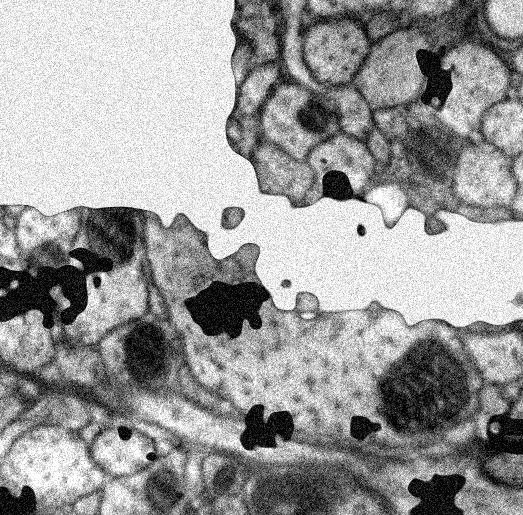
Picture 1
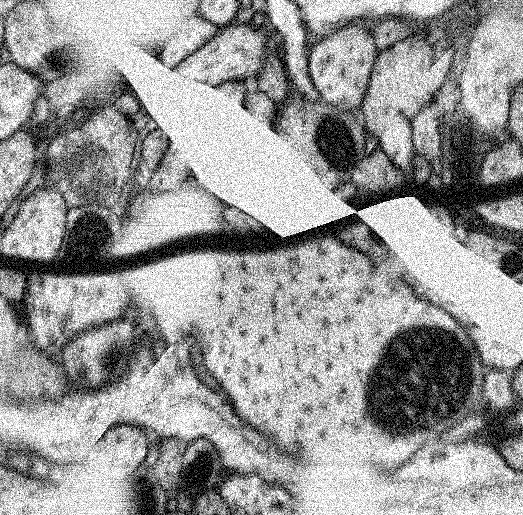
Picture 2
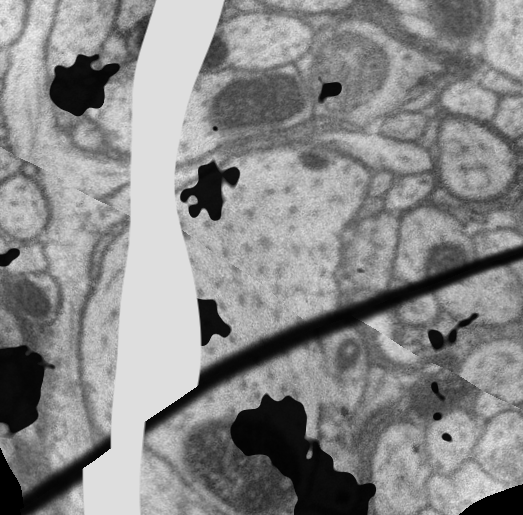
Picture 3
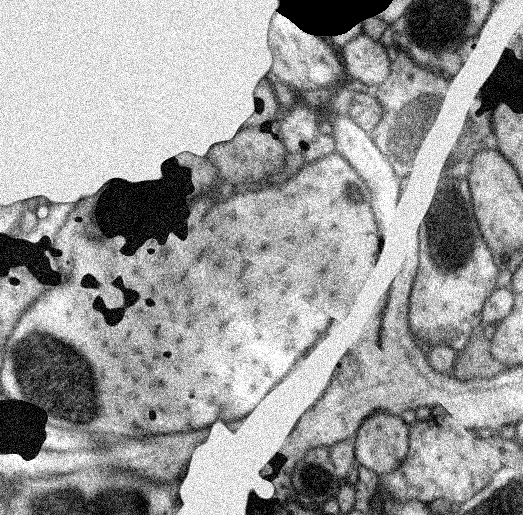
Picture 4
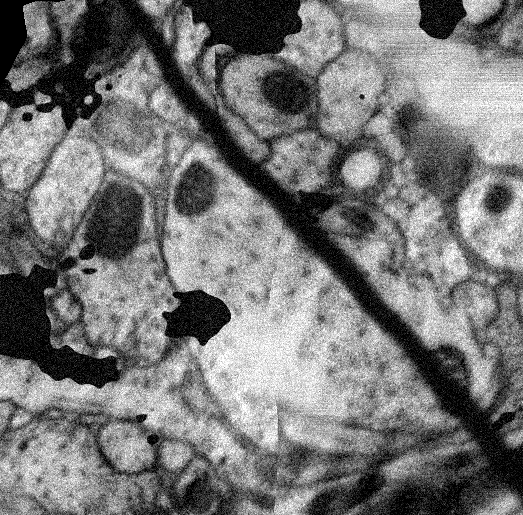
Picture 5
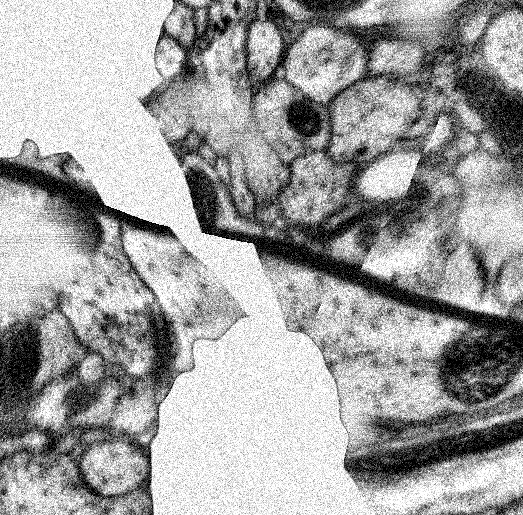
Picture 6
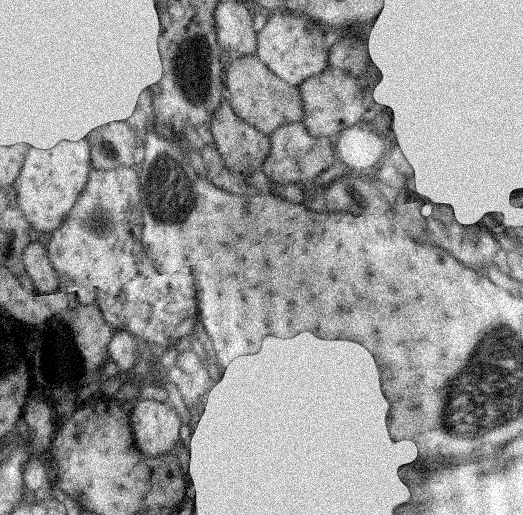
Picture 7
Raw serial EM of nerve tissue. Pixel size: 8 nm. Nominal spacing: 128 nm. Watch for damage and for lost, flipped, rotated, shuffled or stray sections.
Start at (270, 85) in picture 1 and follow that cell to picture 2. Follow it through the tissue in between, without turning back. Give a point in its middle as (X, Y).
(260, 111)

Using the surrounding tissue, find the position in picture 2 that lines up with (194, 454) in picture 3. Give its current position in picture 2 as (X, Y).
(404, 427)

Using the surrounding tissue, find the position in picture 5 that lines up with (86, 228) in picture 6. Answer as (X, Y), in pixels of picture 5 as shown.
(129, 223)

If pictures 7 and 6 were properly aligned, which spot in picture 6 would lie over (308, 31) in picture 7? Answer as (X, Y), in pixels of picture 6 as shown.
(344, 41)

